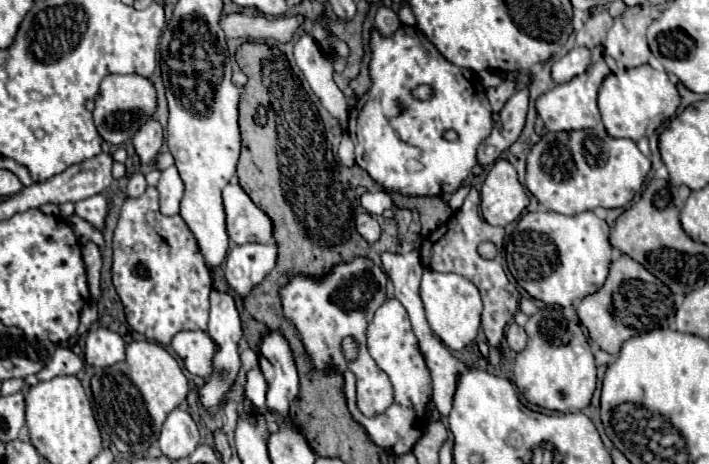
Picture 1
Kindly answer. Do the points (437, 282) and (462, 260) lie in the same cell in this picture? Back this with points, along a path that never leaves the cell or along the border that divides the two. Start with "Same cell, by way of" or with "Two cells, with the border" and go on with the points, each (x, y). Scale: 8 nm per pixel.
Two cells, with the border (424, 267), (437, 272), (457, 273), (469, 279), (478, 288), (483, 303), (481, 329)

